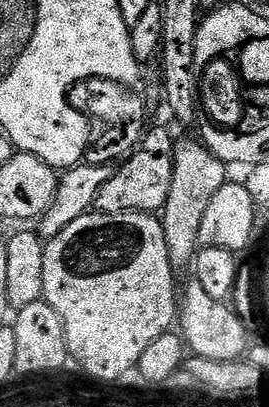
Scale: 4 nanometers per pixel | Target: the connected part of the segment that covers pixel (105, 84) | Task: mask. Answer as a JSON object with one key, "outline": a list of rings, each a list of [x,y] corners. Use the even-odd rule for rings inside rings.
{"outline":[[[93,77],[81,80],[69,92],[69,101],[73,108],[88,116],[92,121],[102,125],[99,136],[94,135],[85,151],[84,161],[88,165],[102,167],[105,162],[120,161],[136,151],[144,139],[145,106],[142,100],[128,92],[122,85],[108,77]]]}

